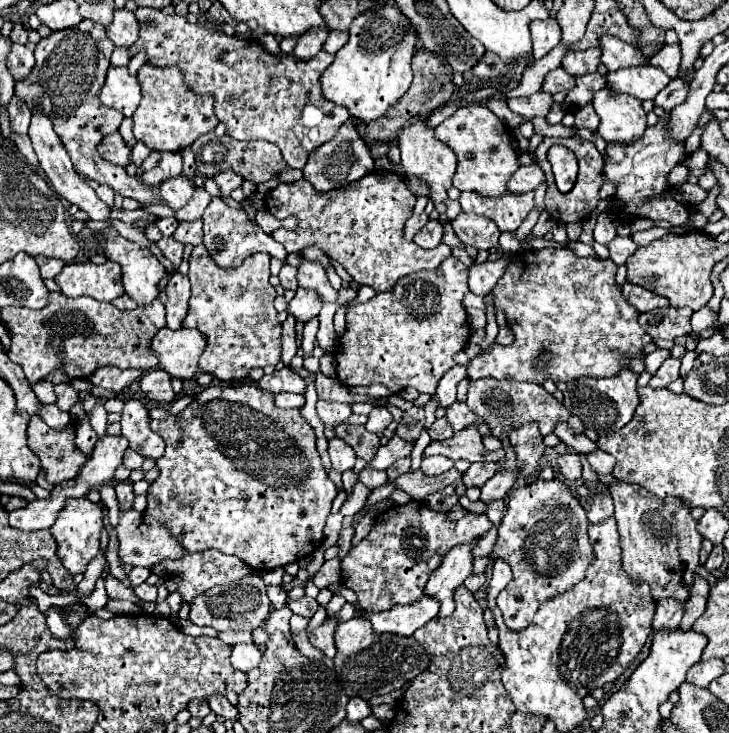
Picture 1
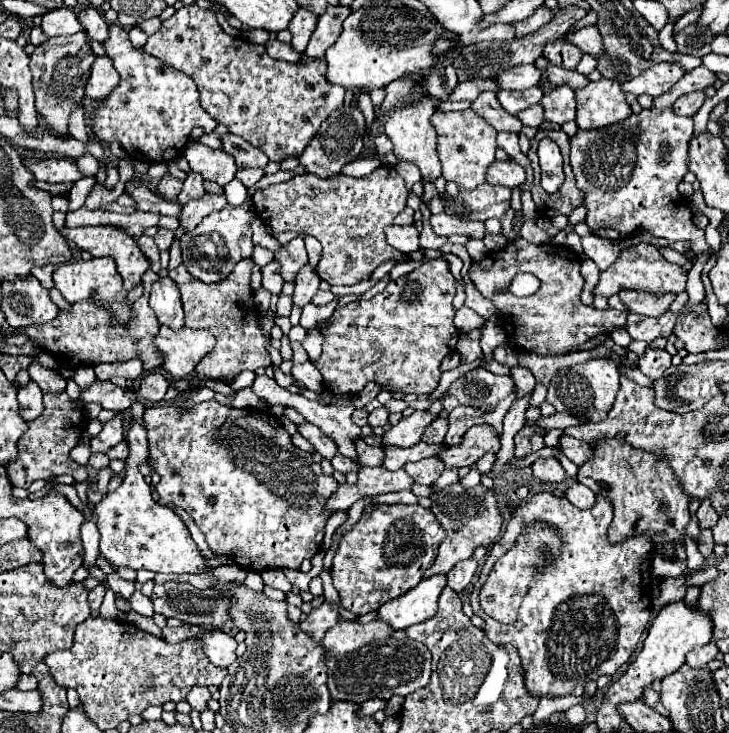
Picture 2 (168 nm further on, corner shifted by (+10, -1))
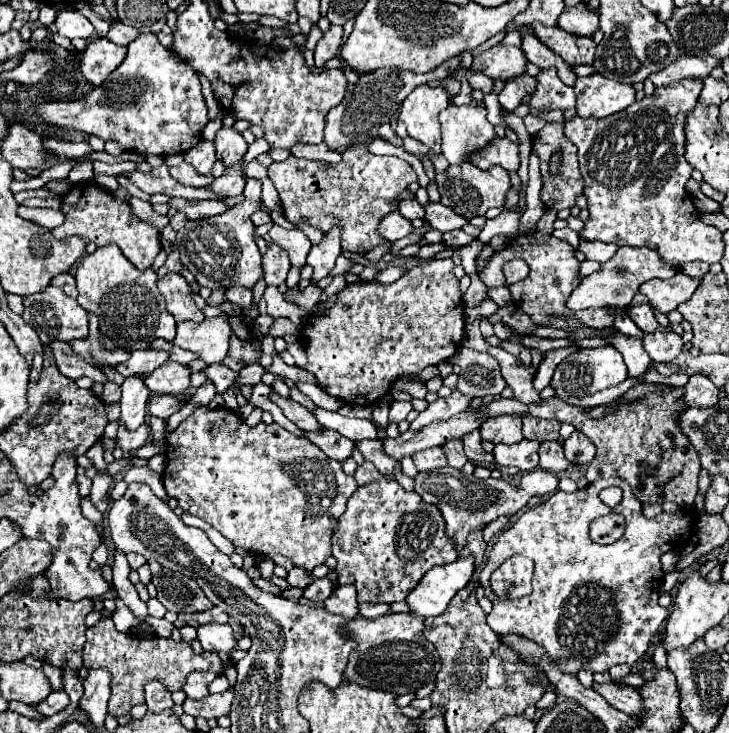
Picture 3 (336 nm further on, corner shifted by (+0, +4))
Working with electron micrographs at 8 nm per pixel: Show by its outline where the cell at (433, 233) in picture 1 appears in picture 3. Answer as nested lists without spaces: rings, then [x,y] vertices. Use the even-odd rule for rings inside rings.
[[[398,211],[396,213],[388,213],[388,217],[384,217],[384,221],[380,223],[380,233],[384,233],[386,241],[398,241],[402,237],[408,237],[414,233],[414,227],[408,219],[404,219]]]

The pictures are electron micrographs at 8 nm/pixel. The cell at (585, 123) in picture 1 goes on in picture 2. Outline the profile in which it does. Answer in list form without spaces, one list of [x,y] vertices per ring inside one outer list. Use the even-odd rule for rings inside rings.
[[[556,86],[550,94],[544,94],[540,106],[544,108],[544,118],[550,122],[564,124],[576,118],[574,90],[568,86]]]

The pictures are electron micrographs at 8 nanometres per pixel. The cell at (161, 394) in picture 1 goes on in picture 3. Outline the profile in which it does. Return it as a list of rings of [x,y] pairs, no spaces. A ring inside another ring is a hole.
[[[166,361],[154,373],[144,377],[144,383],[156,395],[180,395],[190,387],[190,371],[186,365]]]

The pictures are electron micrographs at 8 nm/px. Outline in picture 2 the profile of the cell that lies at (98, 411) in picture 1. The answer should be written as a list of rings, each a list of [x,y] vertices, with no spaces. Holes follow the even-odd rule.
[[[82,366],[76,370],[76,376],[74,376],[74,382],[84,390],[88,388],[92,382],[96,382],[96,374],[92,370],[92,366]]]

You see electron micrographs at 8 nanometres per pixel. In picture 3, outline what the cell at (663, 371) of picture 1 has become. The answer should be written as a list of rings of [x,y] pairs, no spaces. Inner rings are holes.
[[[658,327],[656,333],[646,333],[642,343],[654,363],[674,361],[682,351],[682,337],[666,327]]]

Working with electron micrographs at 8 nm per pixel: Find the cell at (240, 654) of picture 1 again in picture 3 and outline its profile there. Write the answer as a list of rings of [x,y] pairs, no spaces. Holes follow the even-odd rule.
[[[200,625],[198,627],[198,641],[202,643],[204,651],[220,651],[230,655],[236,649],[236,637],[230,625]]]

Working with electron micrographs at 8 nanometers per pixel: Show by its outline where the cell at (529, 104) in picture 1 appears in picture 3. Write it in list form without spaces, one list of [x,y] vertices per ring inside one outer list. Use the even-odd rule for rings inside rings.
[[[530,75],[524,77],[516,77],[516,81],[506,81],[502,93],[500,93],[500,105],[508,111],[514,111],[526,95],[534,93],[536,89],[536,79]]]

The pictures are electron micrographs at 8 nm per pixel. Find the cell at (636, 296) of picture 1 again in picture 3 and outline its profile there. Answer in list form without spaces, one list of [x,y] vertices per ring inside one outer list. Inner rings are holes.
[[[678,273],[670,279],[650,279],[640,285],[640,293],[648,297],[648,303],[658,309],[660,313],[674,311],[680,303],[690,299],[690,295],[696,291],[700,279],[686,277],[684,273]]]

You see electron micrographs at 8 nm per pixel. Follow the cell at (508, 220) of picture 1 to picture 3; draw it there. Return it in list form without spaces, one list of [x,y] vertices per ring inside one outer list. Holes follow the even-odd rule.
[[[450,165],[444,173],[436,175],[438,191],[442,195],[442,205],[454,209],[458,215],[472,219],[476,215],[484,215],[490,207],[502,207],[506,201],[506,193],[510,191],[510,175],[502,167],[492,167],[488,171],[478,169],[476,165]]]

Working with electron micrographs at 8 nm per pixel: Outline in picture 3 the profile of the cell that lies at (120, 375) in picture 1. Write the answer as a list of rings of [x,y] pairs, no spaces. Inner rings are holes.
[[[156,349],[132,351],[132,355],[130,355],[128,361],[116,365],[116,371],[122,377],[130,377],[130,375],[150,375],[166,359],[168,359],[168,353],[166,351],[156,351]]]

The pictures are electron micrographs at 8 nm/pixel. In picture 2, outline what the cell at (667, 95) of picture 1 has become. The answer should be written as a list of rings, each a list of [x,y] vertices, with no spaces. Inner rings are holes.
[[[704,90],[690,92],[690,94],[686,94],[686,96],[682,96],[682,98],[676,100],[674,112],[676,114],[682,114],[682,116],[694,116],[700,110],[700,106],[704,104],[704,100],[706,100]]]

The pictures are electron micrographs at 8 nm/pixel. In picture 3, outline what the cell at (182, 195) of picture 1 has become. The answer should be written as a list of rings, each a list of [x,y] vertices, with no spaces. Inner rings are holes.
[[[182,163],[180,167],[172,167],[170,173],[176,181],[180,181],[182,185],[190,185],[190,187],[206,187],[214,179],[214,177],[200,177],[196,171],[190,169],[188,163]]]

